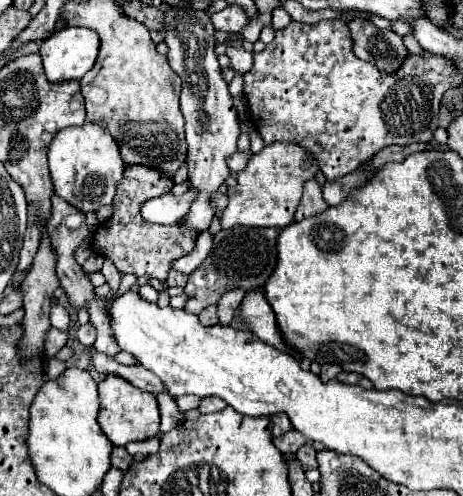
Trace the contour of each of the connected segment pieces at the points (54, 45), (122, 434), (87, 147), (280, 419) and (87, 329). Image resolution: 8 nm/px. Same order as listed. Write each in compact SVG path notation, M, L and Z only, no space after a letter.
M62 28L42 44L40 58L48 82L80 80L98 58L98 34L86 28Z
M106 376L98 384L98 398L100 398L98 424L114 446L126 446L128 442L138 442L138 440L148 440L158 436L160 412L158 412L158 402L154 394L142 392L140 388L126 384L126 380L118 376Z
M86 122L82 126L62 128L54 136L54 140L48 146L48 168L50 168L50 178L52 178L52 186L54 186L56 196L60 196L62 200L66 200L68 204L72 204L74 208L78 208L82 212L96 212L100 206L112 204L116 186L122 180L124 162L122 162L122 156L120 156L116 140L100 124Z
M278 412L278 414L270 416L270 422L272 422L272 434L274 436L282 436L288 430L292 430L292 424L290 424L290 420L288 420L288 416L284 412Z
M90 322L81 325L78 328L78 340L80 340L84 346L92 346L94 340L96 340L96 328L94 328Z

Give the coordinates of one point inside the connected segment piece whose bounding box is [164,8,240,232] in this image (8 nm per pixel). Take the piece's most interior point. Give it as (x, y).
(212, 131)

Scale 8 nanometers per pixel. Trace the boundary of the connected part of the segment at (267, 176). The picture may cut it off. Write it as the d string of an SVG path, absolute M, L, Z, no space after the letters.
M274 142L254 154L248 166L236 174L236 186L228 190L228 206L220 216L222 230L232 226L254 228L284 228L294 222L294 212L302 196L302 186L308 178L314 178L318 160L298 144Z

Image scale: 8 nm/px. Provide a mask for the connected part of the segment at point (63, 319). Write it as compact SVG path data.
M52 306L52 308L50 308L50 322L52 322L52 326L58 328L58 330L68 330L70 318L68 318L66 308L62 308L62 306Z

